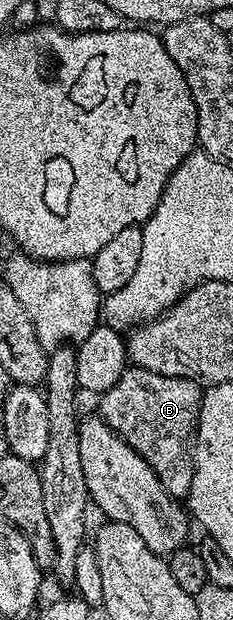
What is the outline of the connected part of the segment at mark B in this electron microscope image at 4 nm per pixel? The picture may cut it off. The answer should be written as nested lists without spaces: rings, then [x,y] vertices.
[[[128,366],[114,386],[98,397],[97,412],[130,448],[145,458],[167,493],[183,498],[191,491],[195,473],[195,430],[203,394],[204,389],[195,380]]]

